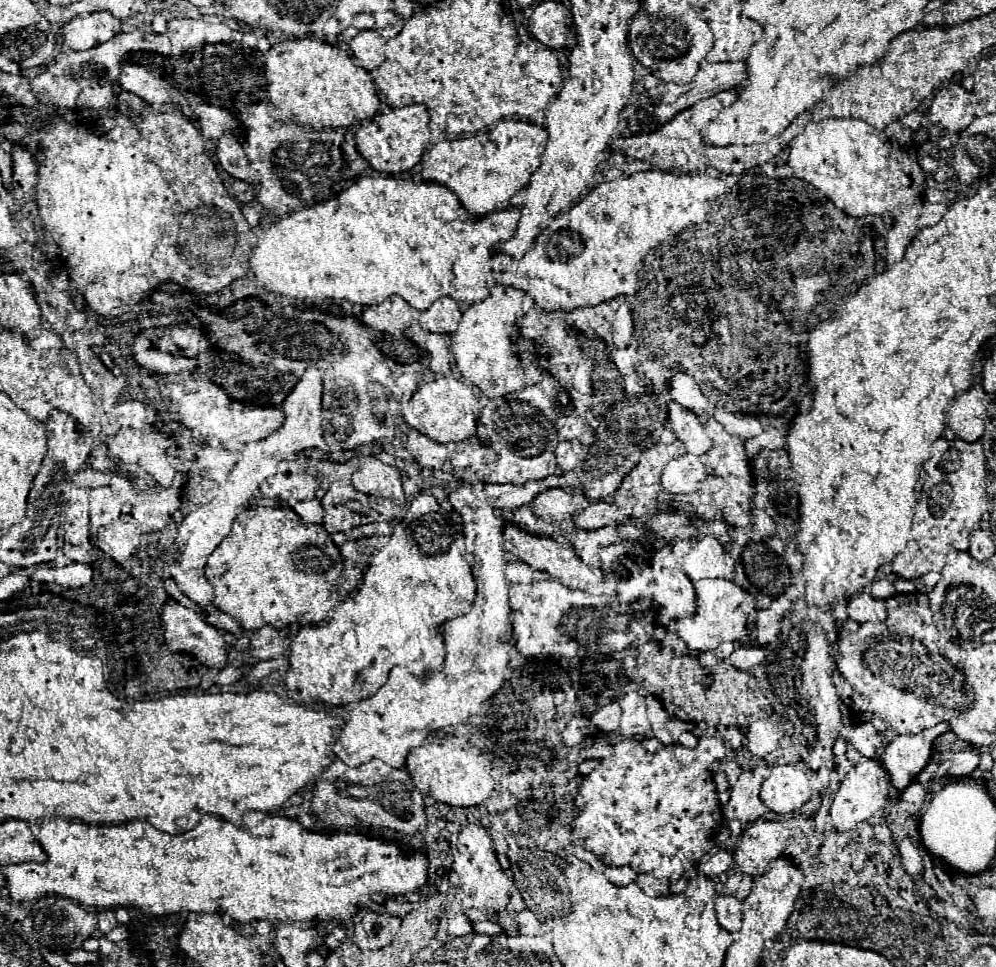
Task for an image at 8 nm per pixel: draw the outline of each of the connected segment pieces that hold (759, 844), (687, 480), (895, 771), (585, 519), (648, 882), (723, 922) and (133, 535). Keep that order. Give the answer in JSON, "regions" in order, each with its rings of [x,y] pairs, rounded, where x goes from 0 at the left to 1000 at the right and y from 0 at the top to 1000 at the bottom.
{"regions":[[[[761,847],[749,853],[739,880],[739,895],[747,905],[763,907],[773,890],[787,884],[787,857],[783,849]]],[[[685,471],[675,475],[665,491],[663,491],[663,502],[667,508],[671,510],[699,510],[707,497],[709,489],[707,483],[703,479],[703,475],[699,471]]],[[[942,748],[922,760],[900,760],[886,779],[886,791],[900,818],[908,818],[928,795],[934,781],[934,768],[952,756],[950,748]]],[[[600,518],[600,520],[592,520],[588,522],[586,526],[582,526],[578,531],[578,537],[576,537],[576,543],[580,547],[602,547],[602,545],[608,545],[608,543],[614,543],[616,537],[618,537],[620,528],[616,522],[612,520],[606,520],[606,518]]],[[[641,903],[639,909],[637,909],[637,913],[639,913],[649,926],[655,926],[655,928],[659,928],[659,926],[669,926],[669,923],[671,923],[669,913],[667,913],[667,911],[661,911],[661,909],[655,907],[653,903]]],[[[733,926],[721,928],[717,934],[719,940],[719,948],[721,948],[721,957],[731,963],[731,965],[739,965],[743,961],[743,938],[745,934]]],[[[122,533],[114,543],[98,547],[98,566],[116,582],[124,582],[141,564],[141,553],[141,543],[131,533]]]]}

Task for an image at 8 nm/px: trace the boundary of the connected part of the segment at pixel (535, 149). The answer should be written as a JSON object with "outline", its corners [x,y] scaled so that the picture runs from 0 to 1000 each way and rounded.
{"outline":[[[502,125],[492,135],[458,146],[444,146],[423,163],[424,186],[454,198],[464,214],[488,222],[496,212],[508,208],[518,195],[528,193],[540,177],[550,138],[530,125]]]}

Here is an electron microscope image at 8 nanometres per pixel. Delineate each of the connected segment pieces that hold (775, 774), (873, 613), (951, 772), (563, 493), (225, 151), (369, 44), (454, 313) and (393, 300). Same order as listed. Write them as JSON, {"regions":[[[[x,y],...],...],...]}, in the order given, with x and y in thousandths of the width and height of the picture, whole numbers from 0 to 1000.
{"regions":[[[[775,791],[771,804],[765,808],[763,814],[763,826],[777,841],[795,841],[805,830],[809,830],[811,824],[813,824],[813,814],[811,814],[809,799],[799,791]]],[[[869,611],[855,615],[849,624],[849,630],[851,630],[851,638],[859,644],[890,640],[888,624],[882,622],[882,619],[876,619]]],[[[980,777],[954,779],[954,783],[942,791],[944,804],[970,804],[982,793],[982,789],[984,783]]],[[[552,504],[548,508],[542,508],[533,522],[538,535],[548,541],[563,541],[573,537],[577,529],[574,512],[564,504]]],[[[223,140],[219,144],[217,158],[219,158],[219,169],[223,171],[223,175],[229,181],[233,181],[235,185],[241,185],[241,187],[247,187],[247,189],[259,187],[259,181],[249,173],[243,150],[237,148],[231,140]]],[[[388,28],[384,32],[359,32],[353,40],[351,40],[351,53],[353,57],[359,61],[359,65],[373,73],[376,69],[382,67],[384,63],[384,49],[388,47],[390,40],[394,40],[398,36],[398,28]]],[[[444,307],[432,320],[422,324],[420,334],[428,342],[446,346],[446,344],[458,342],[458,336],[460,336],[462,328],[464,328],[464,324],[462,324],[460,313],[452,307]]],[[[390,307],[386,313],[367,317],[363,322],[363,332],[373,338],[376,342],[388,342],[388,344],[398,344],[406,342],[412,338],[414,330],[410,326],[410,315],[404,307]]]]}

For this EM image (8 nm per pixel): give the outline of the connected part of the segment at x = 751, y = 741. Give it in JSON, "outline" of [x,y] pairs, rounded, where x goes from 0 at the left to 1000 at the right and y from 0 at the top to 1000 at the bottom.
{"outline":[[[763,744],[751,750],[751,775],[757,783],[767,783],[781,772],[781,758],[773,744]]]}

